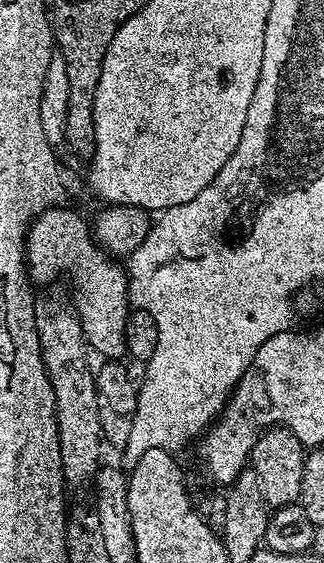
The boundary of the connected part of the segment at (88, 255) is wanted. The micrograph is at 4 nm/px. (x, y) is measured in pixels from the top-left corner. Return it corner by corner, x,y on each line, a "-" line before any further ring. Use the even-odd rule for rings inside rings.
53,207
44,213
33,217
32,226
28,229
28,239
24,242
24,256
28,266
28,276
33,282
52,281
59,273
65,273
72,280
72,289
76,292
74,308
80,319
85,342
104,355
116,355
122,349
122,330
126,327
130,312
128,299
128,274
125,266
119,260
109,259
105,250
100,247
96,238
90,232
89,222
83,221
72,209

